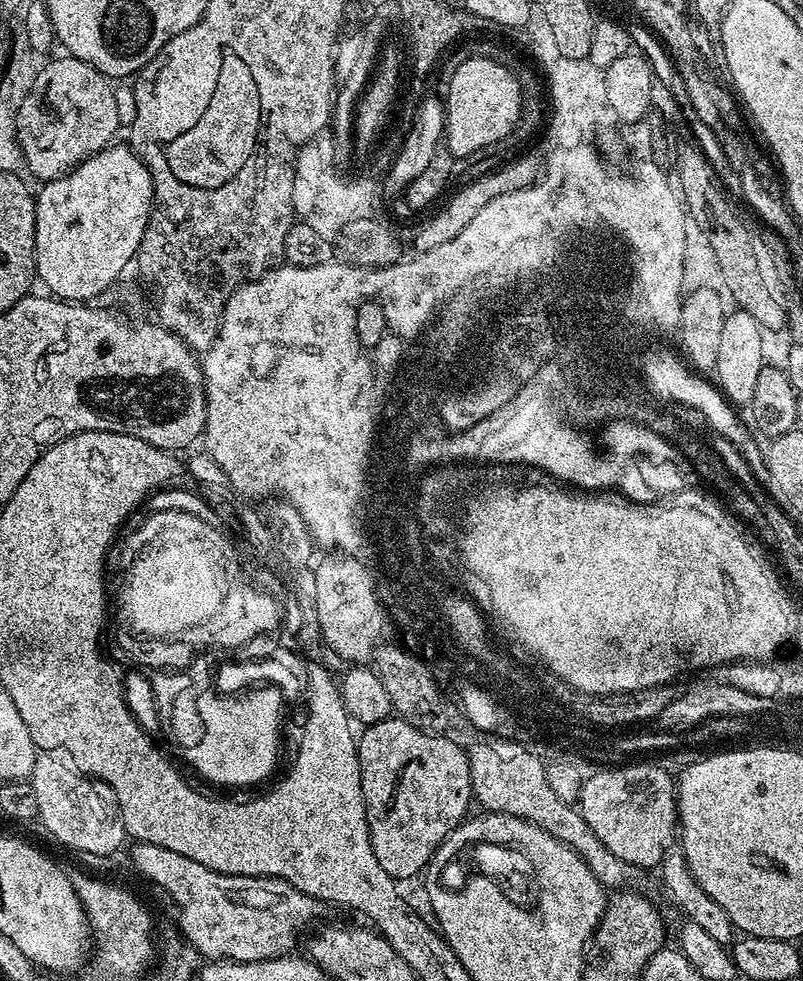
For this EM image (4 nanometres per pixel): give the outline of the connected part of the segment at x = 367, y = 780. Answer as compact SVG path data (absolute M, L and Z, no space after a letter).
M399 718L367 725L361 732L364 733L359 733L356 753L360 756L360 781L374 858L378 858L378 866L397 882L411 876L419 877L441 842L469 815L468 803L471 805L474 797L467 751L459 748L451 740L451 735L423 732Z

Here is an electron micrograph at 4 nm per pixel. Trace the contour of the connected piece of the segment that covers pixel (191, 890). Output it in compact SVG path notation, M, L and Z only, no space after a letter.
M137 843L136 849L132 852L132 864L149 880L152 884L164 888L164 892L170 899L176 903L176 908L180 911L180 922L178 921L178 929L184 939L199 952L201 957L207 958L212 962L239 962L241 960L272 960L276 956L286 956L293 951L292 948L296 944L296 939L300 936L300 927L308 924L311 920L316 920L320 916L321 901L307 896L298 891L294 886L290 886L290 882L279 880L273 876L227 876L221 872L210 870L206 866L202 866L202 862L194 862L190 858L182 858L182 854L174 854L174 850L166 850L162 846L154 846L153 844Z

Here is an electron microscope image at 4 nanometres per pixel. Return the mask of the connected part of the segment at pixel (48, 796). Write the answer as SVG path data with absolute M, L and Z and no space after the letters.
M50 748L35 760L30 783L38 803L38 818L49 834L62 845L92 856L114 853L128 835L120 820L117 798L104 780L93 780L76 769L68 751Z

